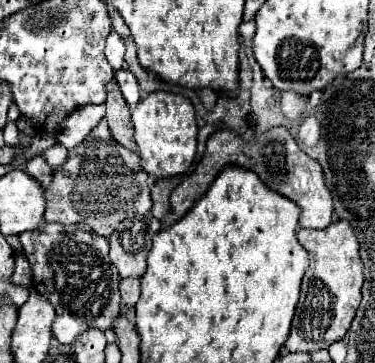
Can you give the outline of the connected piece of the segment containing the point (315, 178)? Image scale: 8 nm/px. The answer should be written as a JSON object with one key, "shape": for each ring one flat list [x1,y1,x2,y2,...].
{"shape":[[273,127,267,133,251,137,251,139,243,139,241,135,237,135,229,129,223,129,215,135,211,135,211,139,207,143,205,157,183,179,183,183,179,183,175,187,175,191,171,193,171,207,173,207,173,215,177,219,181,219,193,207,193,203,209,189,209,185,213,183,213,179,221,173,221,169,225,165,237,165,237,167,243,167,243,169,257,173,259,179,271,191,275,191,275,193,291,199,293,203,297,203,297,207,301,209,301,217,299,217,301,227,325,229,333,221,331,193,323,183,321,165,299,149,299,145,295,143,295,139,291,137,291,133,285,127]]}

